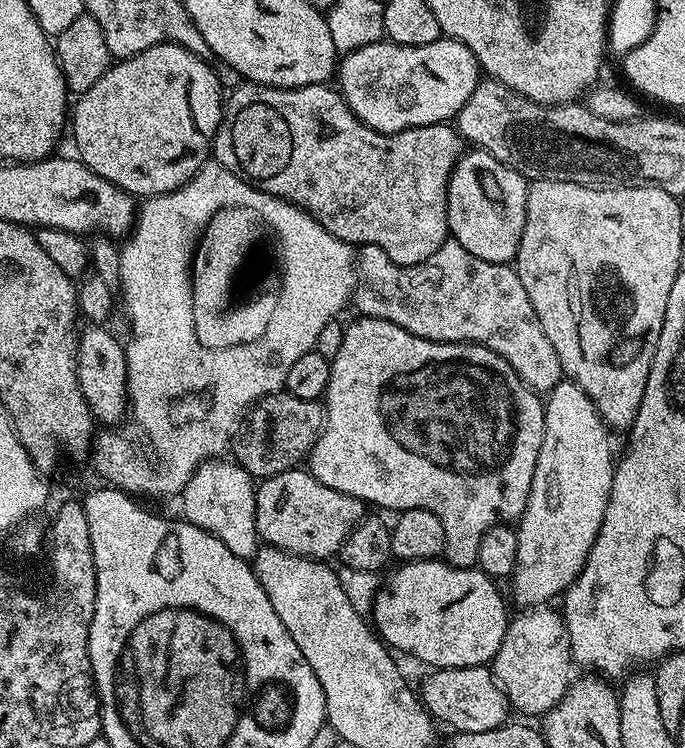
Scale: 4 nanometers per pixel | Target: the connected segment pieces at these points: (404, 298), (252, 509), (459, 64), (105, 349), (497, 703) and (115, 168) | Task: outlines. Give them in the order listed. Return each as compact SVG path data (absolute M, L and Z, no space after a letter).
M445 240L437 252L426 258L426 262L409 268L386 258L378 246L363 245L358 252L354 308L355 304L360 316L394 322L394 326L402 326L402 330L410 330L410 334L418 338L443 344L486 346L502 357L520 375L522 382L537 394L554 391L564 376L558 354L554 354L554 346L550 346L550 338L546 338L546 330L542 330L542 322L538 322L538 314L534 306L530 306L530 298L526 298L526 289L522 287L515 267L511 263L495 264L472 256L457 240Z
M222 458L204 461L196 468L180 495L183 517L188 523L213 533L228 549L253 561L260 547L256 518L256 482L239 464Z
M441 38L426 46L402 46L391 42L364 46L347 53L339 61L338 80L339 76L338 91L353 114L374 131L384 132L389 136L407 128L443 124L459 117L462 106L466 106L470 94L474 94L481 82L482 69L465 44Z
M88 326L79 333L80 345L76 355L78 382L86 398L88 408L97 421L104 426L116 426L129 411L128 367L124 357L124 344L116 341L104 326Z
M488 666L465 668L438 668L427 673L422 691L422 703L437 721L449 724L457 732L494 730L508 719L510 705L504 692L496 685L492 669Z
M166 43L155 44L150 46L150 50L142 50L137 56L129 56L126 60L113 63L112 67L106 70L106 74L102 74L102 78L98 78L98 82L94 82L94 86L90 86L90 90L79 93L77 100L80 101L77 104L75 101L74 107L71 109L70 136L72 132L73 138L76 139L75 155L90 170L94 170L94 174L106 178L111 184L118 186L124 192L132 193L133 197L151 198L167 192L177 192L183 184L194 179L196 173L204 167L213 151L220 120L224 117L226 96L222 91L220 77L217 69L215 67L212 69L206 61L207 59L204 56L195 56L191 50L184 48L181 44Z

